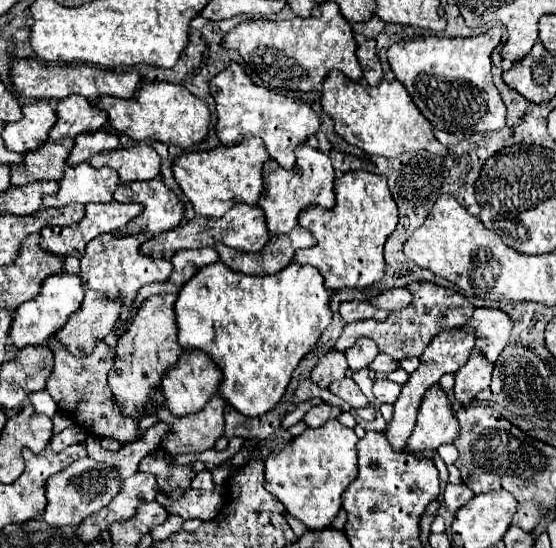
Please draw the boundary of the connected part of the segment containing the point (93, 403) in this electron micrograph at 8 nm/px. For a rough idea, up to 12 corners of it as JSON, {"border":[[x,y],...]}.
{"border":[[50,340],[46,390],[94,436],[138,440],[118,418],[108,372],[116,352],[98,342],[76,358]]}

